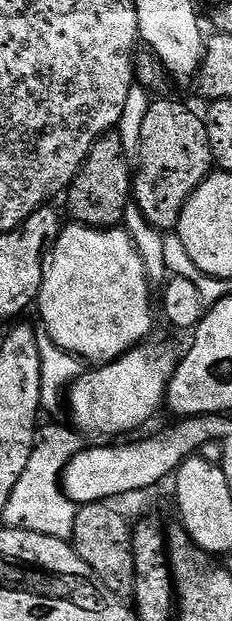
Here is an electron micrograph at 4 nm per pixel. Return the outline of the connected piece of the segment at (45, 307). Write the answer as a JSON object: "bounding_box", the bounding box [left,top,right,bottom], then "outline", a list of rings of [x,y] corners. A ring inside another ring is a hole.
{"bounding_box":[38,225,153,366],"outline":[[[69,225],[61,227],[60,237],[44,262],[38,301],[41,325],[49,341],[64,352],[103,366],[147,341],[144,339],[152,332],[153,289],[136,243],[123,227]]]}

